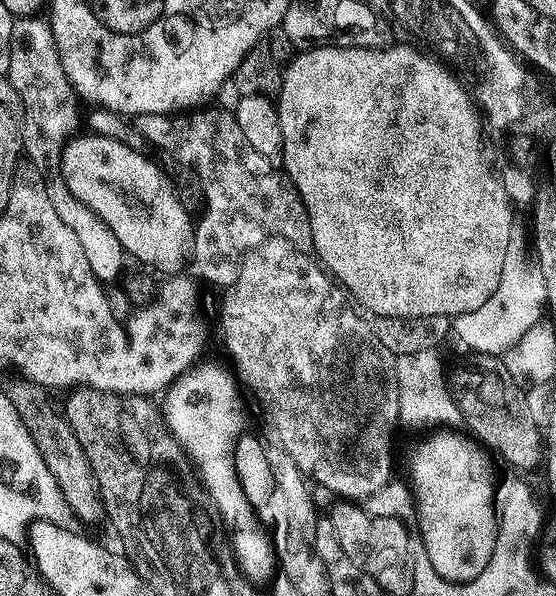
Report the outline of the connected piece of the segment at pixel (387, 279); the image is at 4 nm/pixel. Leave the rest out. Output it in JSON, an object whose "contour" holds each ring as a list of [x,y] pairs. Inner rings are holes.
{"contour":[[[395,44],[384,48],[309,46],[298,51],[285,67],[285,77],[275,97],[279,130],[283,130],[279,160],[285,163],[284,175],[301,195],[307,210],[307,218],[311,222],[312,251],[316,259],[362,309],[365,307],[373,316],[423,318],[443,314],[452,318],[478,310],[495,293],[499,278],[503,275],[503,260],[515,223],[515,208],[505,193],[500,175],[496,171],[493,173],[485,157],[487,128],[469,89],[440,59],[426,54],[420,47],[408,48],[405,44]]]}

